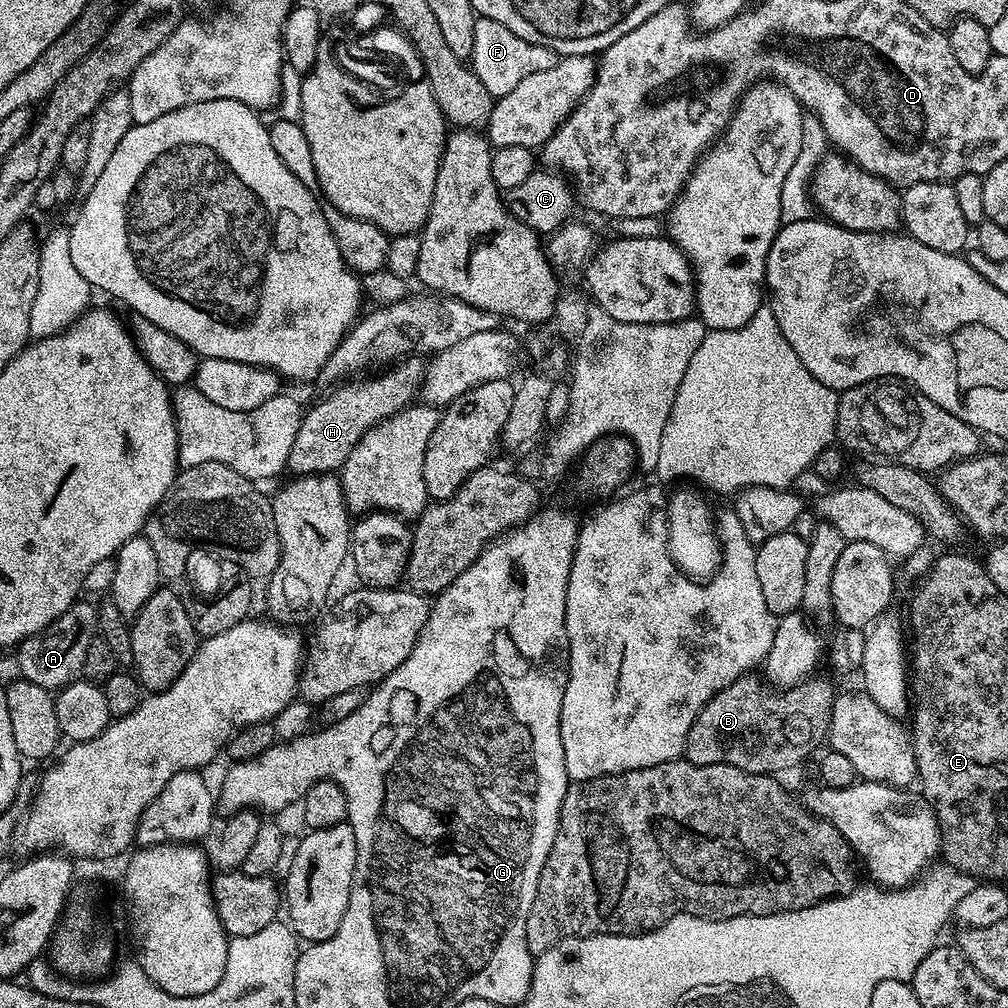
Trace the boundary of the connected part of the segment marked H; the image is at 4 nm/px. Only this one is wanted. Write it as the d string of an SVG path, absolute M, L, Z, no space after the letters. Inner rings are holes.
M419 355L410 356L381 371L384 372L381 376L372 376L369 380L352 378L333 387L325 400L318 401L301 415L294 446L288 455L287 471L296 476L314 476L332 474L343 468L346 458L350 458L350 450L358 446L369 428L398 414L417 399L425 367Z

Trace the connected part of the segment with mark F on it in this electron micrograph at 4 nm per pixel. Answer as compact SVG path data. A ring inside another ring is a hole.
M485 16L474 22L470 67L474 74L478 74L482 86L486 86L486 90L494 98L510 94L510 90L514 90L514 86L518 86L518 82L522 82L522 78L528 75L538 74L538 70L550 70L550 66L554 66L557 59L554 50L541 44L526 42L526 38L518 38L518 34L506 30L502 22L494 22Z

